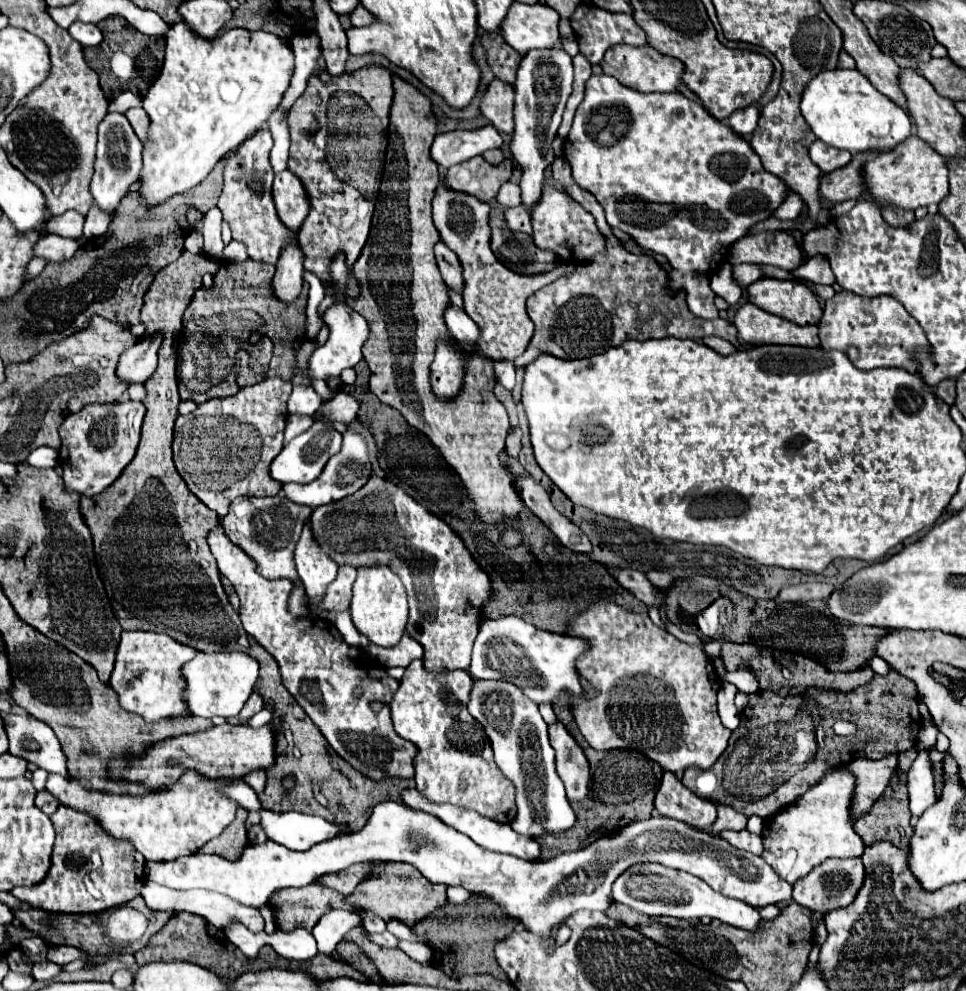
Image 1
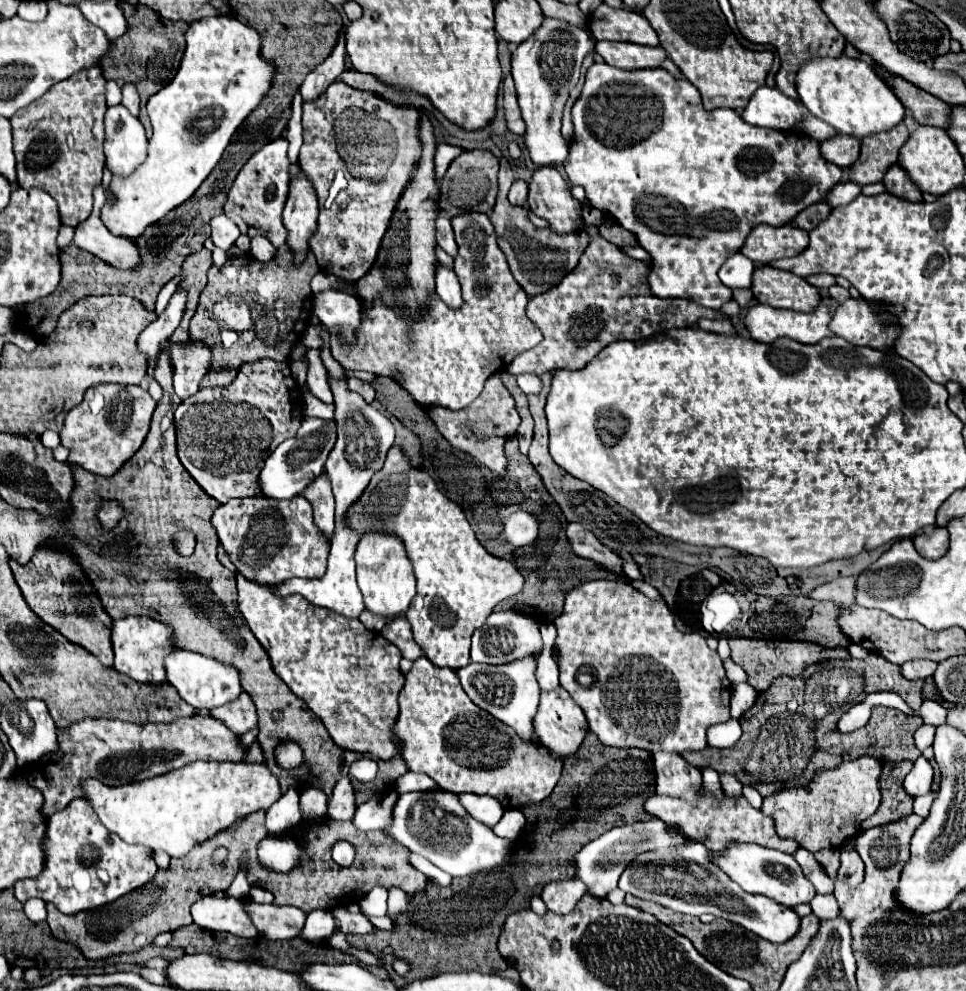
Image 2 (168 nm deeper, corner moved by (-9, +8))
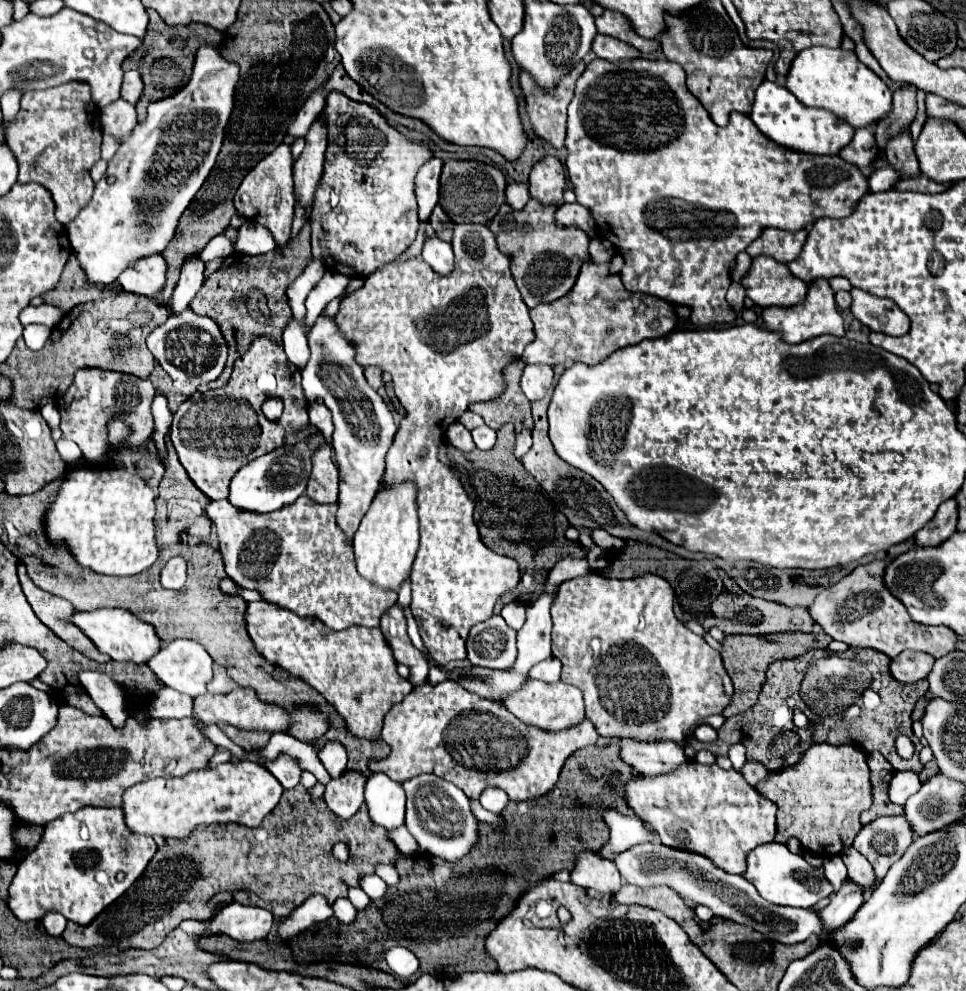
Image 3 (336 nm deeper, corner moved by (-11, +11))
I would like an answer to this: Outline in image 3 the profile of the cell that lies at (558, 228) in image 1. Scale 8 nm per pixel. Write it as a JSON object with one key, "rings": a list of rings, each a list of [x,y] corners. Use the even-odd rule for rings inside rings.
{"rings":[[[545,156],[539,160],[529,174],[529,194],[541,204],[561,206],[563,190],[565,190],[565,170],[563,164],[555,156]]]}

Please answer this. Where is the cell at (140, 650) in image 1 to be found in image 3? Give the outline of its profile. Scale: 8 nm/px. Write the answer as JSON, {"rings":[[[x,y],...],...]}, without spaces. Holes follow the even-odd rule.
{"rings":[[[101,608],[95,612],[77,612],[71,618],[83,632],[97,644],[97,648],[111,656],[115,662],[135,662],[135,664],[147,664],[159,650],[161,650],[161,638],[157,636],[155,626],[143,622],[133,612],[127,612],[123,608]]]}

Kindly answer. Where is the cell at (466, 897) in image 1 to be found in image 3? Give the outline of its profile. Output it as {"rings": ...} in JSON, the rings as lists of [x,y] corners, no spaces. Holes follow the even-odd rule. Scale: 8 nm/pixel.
{"rings":[[[377,772],[367,780],[365,802],[369,808],[369,818],[387,830],[403,826],[405,818],[405,790],[399,782],[389,780],[389,776]]]}

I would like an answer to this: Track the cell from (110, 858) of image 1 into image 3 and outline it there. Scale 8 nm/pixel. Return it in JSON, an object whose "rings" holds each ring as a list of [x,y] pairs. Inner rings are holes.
{"rings":[[[87,806],[79,812],[63,814],[57,820],[45,824],[43,836],[35,850],[31,850],[31,854],[27,854],[17,864],[17,874],[13,878],[13,884],[9,886],[9,908],[23,922],[39,920],[41,912],[55,910],[67,920],[85,926],[89,924],[89,920],[93,920],[93,916],[97,916],[97,912],[115,902],[143,874],[155,852],[157,844],[151,836],[137,836],[129,832],[129,828],[125,828],[121,808]],[[119,872],[125,874],[123,880],[117,880]]]}

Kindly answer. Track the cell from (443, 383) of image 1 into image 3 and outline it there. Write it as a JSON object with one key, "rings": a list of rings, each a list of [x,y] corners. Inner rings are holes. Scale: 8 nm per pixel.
{"rings":[[[457,224],[451,244],[455,250],[453,274],[437,276],[423,258],[383,266],[373,272],[359,290],[347,294],[335,314],[339,332],[355,344],[355,362],[361,366],[379,366],[389,372],[393,376],[395,394],[407,410],[407,418],[401,422],[395,442],[387,452],[383,484],[387,488],[401,482],[413,482],[417,486],[421,546],[417,552],[419,566],[413,566],[411,572],[411,612],[429,656],[441,666],[467,658],[465,642],[469,630],[493,614],[493,606],[501,594],[517,588],[521,568],[513,558],[499,556],[481,542],[473,520],[475,506],[455,474],[439,462],[437,450],[447,426],[457,422],[469,404],[493,400],[503,392],[501,370],[513,360],[519,360],[525,346],[535,340],[529,308],[509,272],[507,256],[497,248],[493,232],[489,232],[485,224]]]}

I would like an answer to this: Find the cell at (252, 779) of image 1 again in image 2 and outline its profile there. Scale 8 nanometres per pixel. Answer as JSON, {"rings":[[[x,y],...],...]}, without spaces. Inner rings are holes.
{"rings":[[[257,741],[247,749],[245,761],[247,761],[247,763],[263,763],[263,761],[265,761],[265,757],[263,757],[263,749],[259,747]]]}

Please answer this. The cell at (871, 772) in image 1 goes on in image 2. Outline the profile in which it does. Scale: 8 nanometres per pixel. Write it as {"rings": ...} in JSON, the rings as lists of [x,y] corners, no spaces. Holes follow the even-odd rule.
{"rings":[[[859,757],[833,769],[821,769],[815,771],[807,785],[785,787],[765,797],[761,811],[775,819],[775,829],[781,837],[793,837],[811,853],[821,849],[839,849],[847,839],[855,839],[861,821],[877,811],[881,801],[879,773],[881,761],[873,757]]]}

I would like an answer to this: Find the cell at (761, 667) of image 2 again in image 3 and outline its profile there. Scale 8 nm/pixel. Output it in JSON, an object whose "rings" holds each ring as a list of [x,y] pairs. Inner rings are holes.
{"rings":[[[801,632],[777,634],[777,636],[771,636],[771,638],[765,638],[765,636],[725,636],[725,640],[721,644],[723,644],[721,658],[723,658],[725,670],[729,672],[733,684],[735,684],[733,700],[731,700],[729,708],[723,712],[725,718],[741,714],[755,704],[757,694],[761,692],[763,682],[765,682],[765,672],[767,672],[771,662],[797,658],[797,656],[803,656],[805,652],[817,648],[815,636],[813,634],[801,634]]]}

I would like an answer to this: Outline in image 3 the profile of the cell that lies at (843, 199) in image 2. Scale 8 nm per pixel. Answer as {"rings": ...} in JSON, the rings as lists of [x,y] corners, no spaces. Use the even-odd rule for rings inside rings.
{"rings":[[[883,166],[879,170],[875,170],[869,178],[867,178],[867,184],[869,184],[869,192],[881,192],[881,190],[889,190],[895,182],[899,180],[897,172],[893,172],[893,168],[889,166]]]}

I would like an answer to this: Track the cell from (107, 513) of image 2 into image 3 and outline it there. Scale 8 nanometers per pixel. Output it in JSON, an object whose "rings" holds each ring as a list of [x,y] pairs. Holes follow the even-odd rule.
{"rings":[[[113,420],[109,424],[109,436],[115,452],[109,456],[109,462],[105,466],[93,466],[93,468],[81,468],[69,474],[69,478],[63,482],[57,500],[47,510],[47,538],[55,546],[67,546],[69,552],[75,556],[75,560],[101,574],[111,576],[135,576],[143,570],[147,570],[157,560],[157,546],[155,546],[155,494],[149,486],[145,486],[143,478],[151,476],[149,470],[139,470],[131,456],[127,452],[119,450],[119,442],[127,436],[125,424],[119,420]]]}

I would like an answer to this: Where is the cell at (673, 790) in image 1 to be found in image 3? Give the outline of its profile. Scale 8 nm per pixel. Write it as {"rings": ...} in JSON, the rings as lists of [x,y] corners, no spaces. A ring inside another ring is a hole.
{"rings":[[[625,742],[621,744],[621,756],[635,772],[643,776],[661,776],[675,772],[681,764],[687,764],[689,758],[683,752],[683,746],[673,742]]]}

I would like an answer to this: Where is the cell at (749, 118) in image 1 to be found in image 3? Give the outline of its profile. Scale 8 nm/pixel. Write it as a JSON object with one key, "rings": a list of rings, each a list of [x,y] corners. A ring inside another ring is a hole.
{"rings":[[[769,80],[761,82],[761,86],[757,88],[749,118],[773,142],[809,154],[837,154],[843,146],[849,144],[855,132],[853,128],[849,128],[849,124],[845,124],[845,120],[837,120],[837,116],[829,112],[801,104],[787,88]]]}

